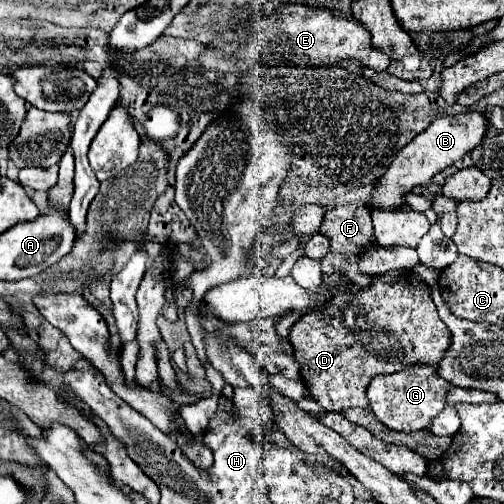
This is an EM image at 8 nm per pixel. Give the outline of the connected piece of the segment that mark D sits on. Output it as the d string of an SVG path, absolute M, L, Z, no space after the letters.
M388 271L372 279L370 289L348 291L332 299L332 307L324 315L304 315L300 323L290 329L290 343L294 357L300 363L302 381L308 387L312 399L326 411L342 411L344 407L366 407L366 387L374 375L394 373L412 363L438 365L444 357L452 337L448 327L438 317L436 305L430 297L430 287L420 283L412 271Z

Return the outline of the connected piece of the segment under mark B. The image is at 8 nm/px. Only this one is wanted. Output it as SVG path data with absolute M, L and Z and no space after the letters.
M476 111L458 113L454 117L440 117L436 119L426 131L416 135L404 149L398 151L394 161L390 163L388 171L378 179L378 185L372 191L370 211L384 209L384 211L400 211L406 207L406 195L420 183L430 183L430 179L444 171L448 165L460 161L468 151L472 151L484 137L486 131L486 117Z

